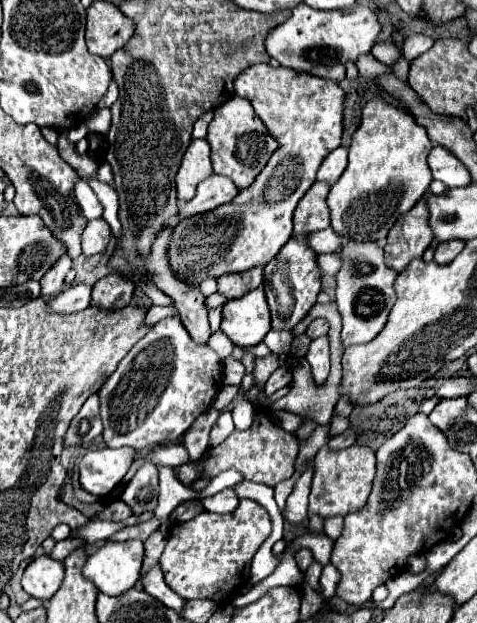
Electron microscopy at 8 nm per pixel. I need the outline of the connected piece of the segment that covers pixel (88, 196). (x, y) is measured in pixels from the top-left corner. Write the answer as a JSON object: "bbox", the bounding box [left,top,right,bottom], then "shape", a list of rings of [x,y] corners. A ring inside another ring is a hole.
{"bbox":[75,179,103,219],"shape":[[[81,179],[75,183],[75,197],[87,219],[99,219],[103,215],[103,207],[101,207],[99,199],[95,197],[93,189]]]}

